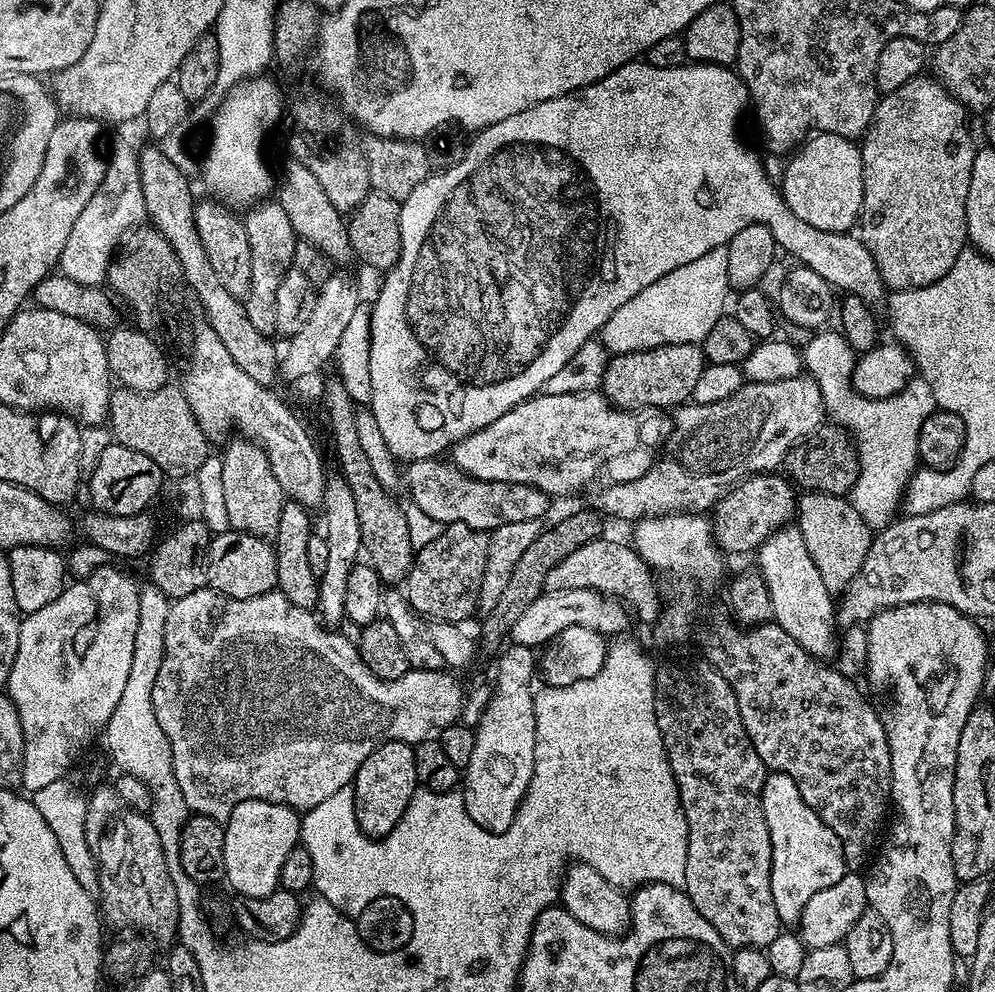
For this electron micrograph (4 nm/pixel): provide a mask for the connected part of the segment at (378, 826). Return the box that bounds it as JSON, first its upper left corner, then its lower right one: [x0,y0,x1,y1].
[351,740,418,838]

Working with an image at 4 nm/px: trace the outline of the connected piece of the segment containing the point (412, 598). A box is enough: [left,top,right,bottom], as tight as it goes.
[406,524,488,623]

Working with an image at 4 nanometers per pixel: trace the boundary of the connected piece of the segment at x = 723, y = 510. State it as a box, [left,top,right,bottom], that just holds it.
[712,474,797,553]

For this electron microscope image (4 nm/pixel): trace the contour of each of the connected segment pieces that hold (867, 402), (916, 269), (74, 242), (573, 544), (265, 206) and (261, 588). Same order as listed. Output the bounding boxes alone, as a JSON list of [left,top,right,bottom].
[[802,330,936,530],[858,74,978,289],[59,114,150,287],[478,511,605,654],[242,202,298,337],[207,530,277,598]]

